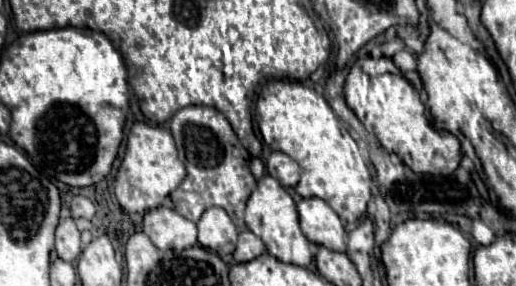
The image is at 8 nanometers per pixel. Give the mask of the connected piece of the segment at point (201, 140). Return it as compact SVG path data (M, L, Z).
M186 106L170 120L170 132L178 148L178 158L186 168L186 178L170 194L176 212L198 222L206 208L220 206L228 212L236 228L244 230L244 208L248 196L256 188L256 178L248 168L248 152L238 142L224 114L212 106Z

